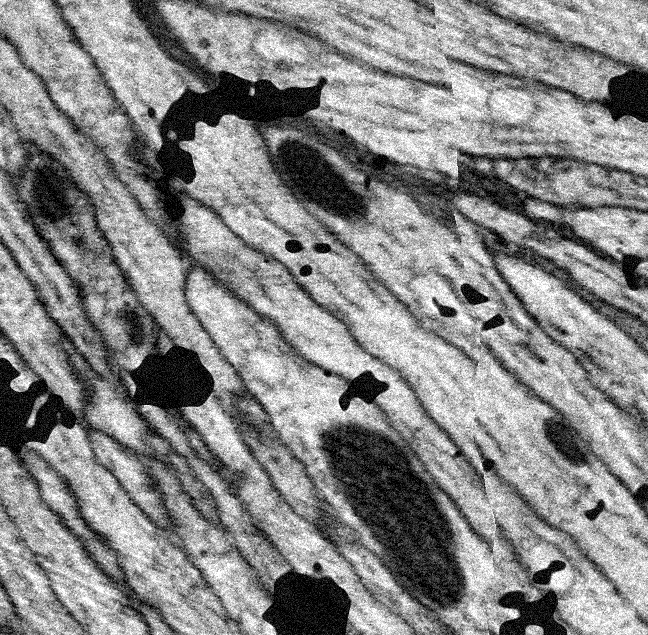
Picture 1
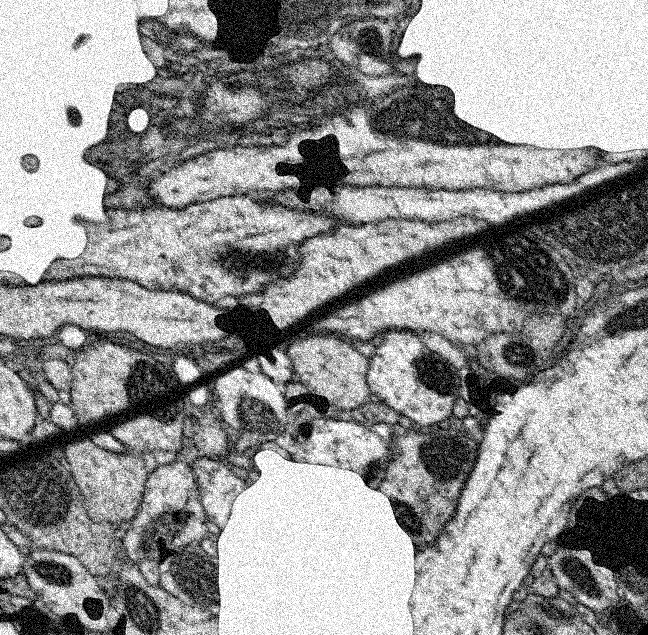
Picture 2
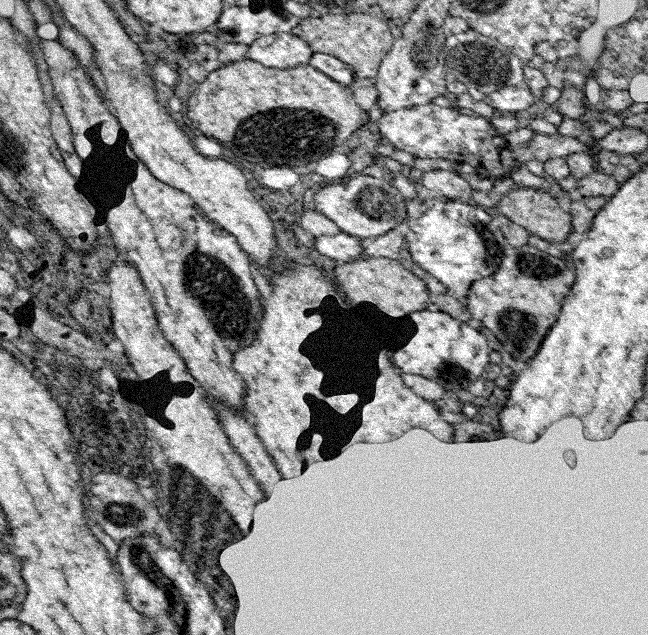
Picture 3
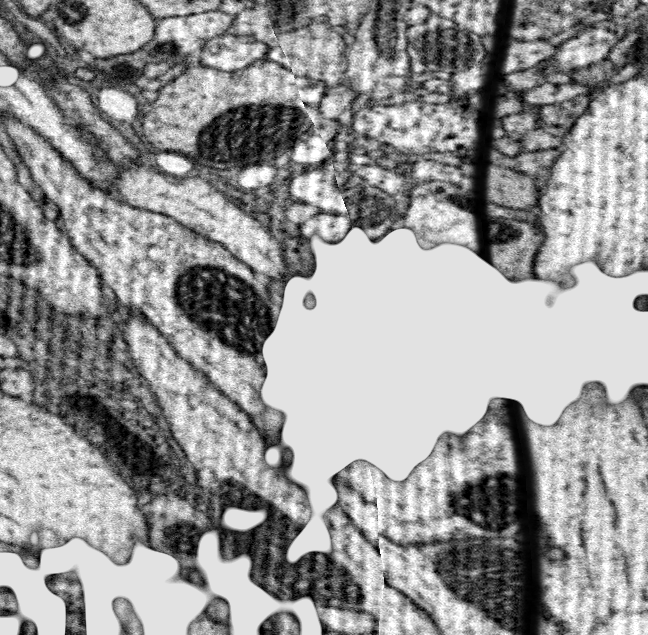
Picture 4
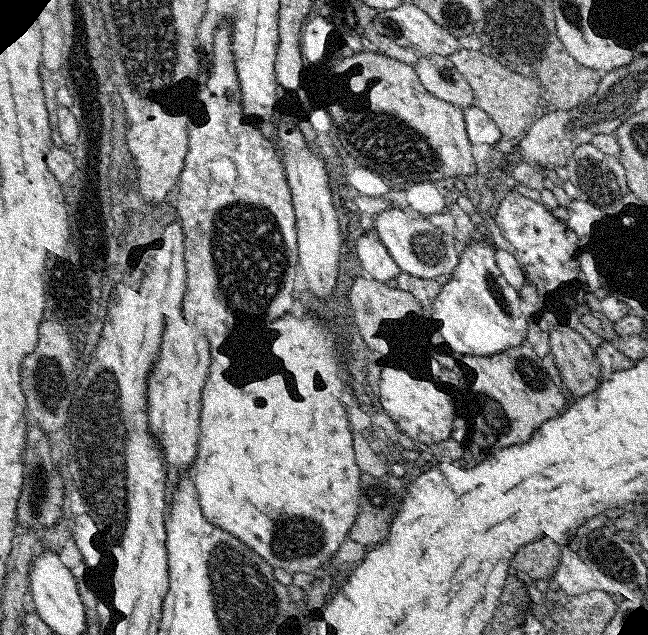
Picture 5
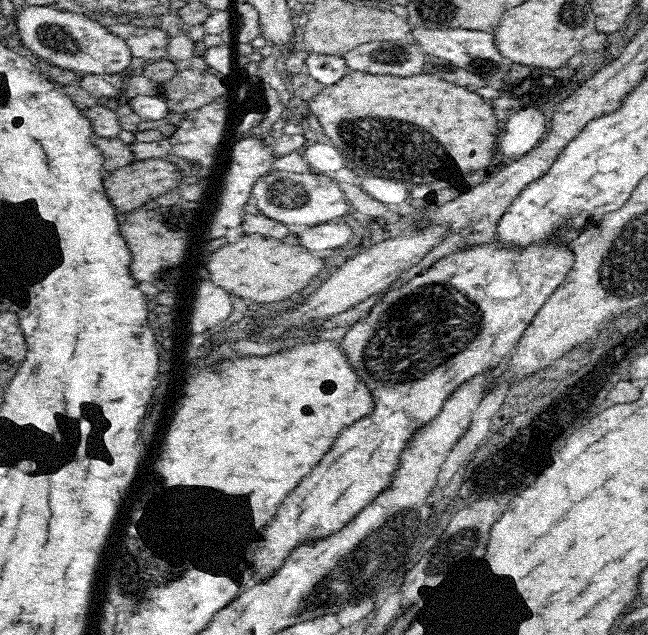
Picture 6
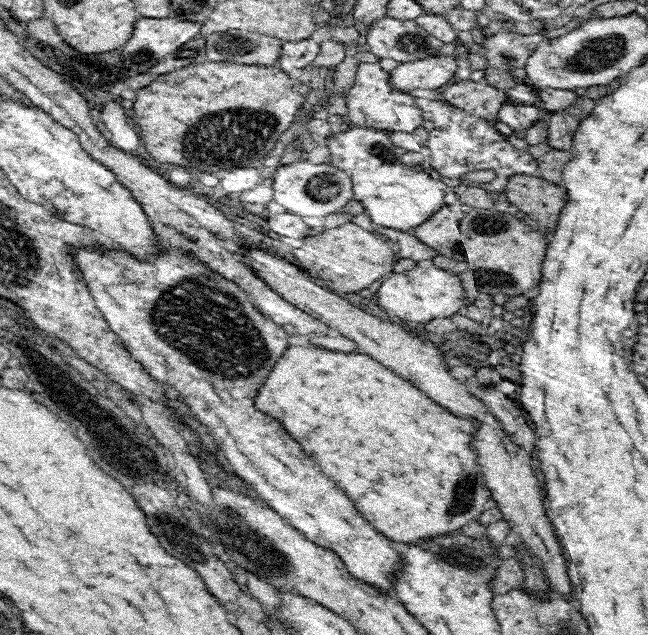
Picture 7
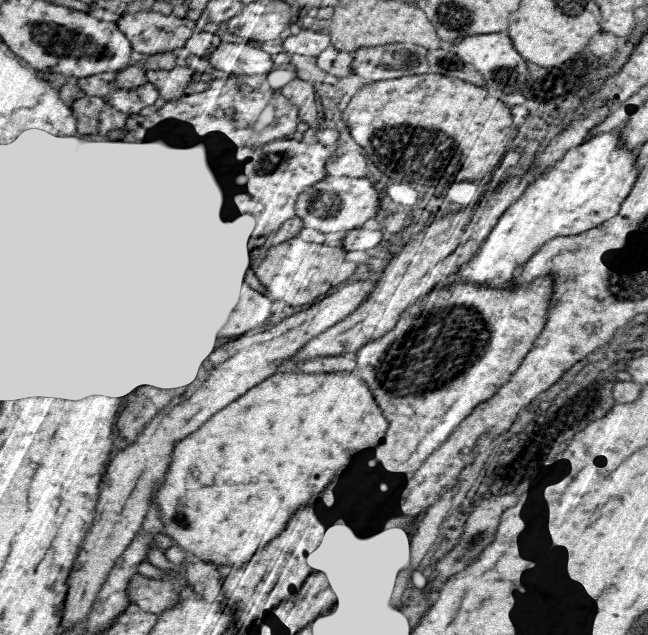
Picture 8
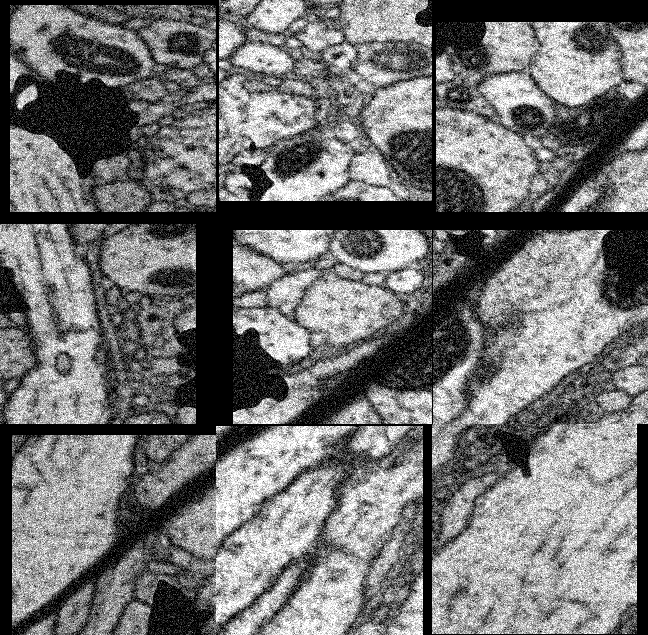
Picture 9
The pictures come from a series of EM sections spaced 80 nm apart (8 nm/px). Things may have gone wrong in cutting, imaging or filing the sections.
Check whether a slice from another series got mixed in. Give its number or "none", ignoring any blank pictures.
1

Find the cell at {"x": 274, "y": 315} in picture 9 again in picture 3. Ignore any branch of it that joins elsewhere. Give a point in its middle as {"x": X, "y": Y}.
{"x": 435, "y": 345}

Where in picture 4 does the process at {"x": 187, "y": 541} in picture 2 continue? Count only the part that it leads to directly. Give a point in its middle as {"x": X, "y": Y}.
{"x": 379, "y": 70}

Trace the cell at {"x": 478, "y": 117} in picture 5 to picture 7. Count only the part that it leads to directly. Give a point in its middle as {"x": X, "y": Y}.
{"x": 298, "y": 54}

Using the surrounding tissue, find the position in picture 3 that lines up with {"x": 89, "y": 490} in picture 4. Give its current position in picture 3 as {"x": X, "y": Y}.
{"x": 47, "y": 444}

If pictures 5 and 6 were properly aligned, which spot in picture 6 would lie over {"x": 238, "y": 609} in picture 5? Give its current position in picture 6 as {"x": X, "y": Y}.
{"x": 142, "y": 577}

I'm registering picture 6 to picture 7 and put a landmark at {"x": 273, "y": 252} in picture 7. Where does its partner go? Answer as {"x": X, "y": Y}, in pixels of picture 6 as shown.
{"x": 352, "y": 264}

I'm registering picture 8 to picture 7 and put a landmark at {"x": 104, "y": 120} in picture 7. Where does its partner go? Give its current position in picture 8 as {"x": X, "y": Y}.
{"x": 538, "y": 135}

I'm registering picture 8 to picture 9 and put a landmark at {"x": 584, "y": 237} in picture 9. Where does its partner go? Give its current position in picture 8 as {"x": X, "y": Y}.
{"x": 596, "y": 233}

